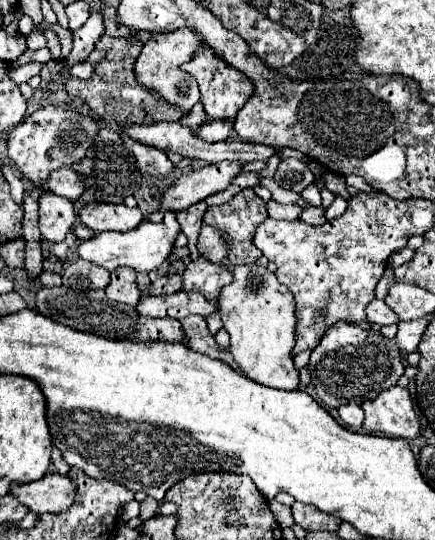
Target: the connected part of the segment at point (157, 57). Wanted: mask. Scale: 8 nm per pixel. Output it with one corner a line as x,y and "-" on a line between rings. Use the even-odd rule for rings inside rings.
181,28
181,30
173,30
165,34
153,34
145,42
141,56
137,58
137,64
135,64
137,80
149,90
157,92
167,102
175,102
175,106
181,106
181,110
191,110
199,102
199,86
191,74
181,70
181,64
189,62
193,54
201,48
201,44
203,44
201,36
197,32
193,34
191,28

